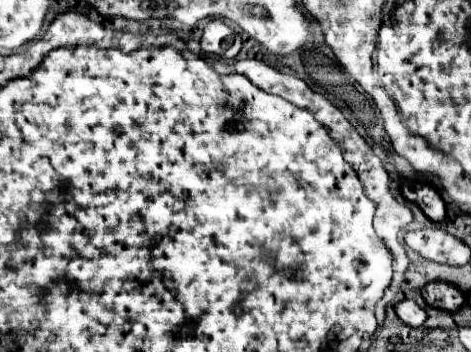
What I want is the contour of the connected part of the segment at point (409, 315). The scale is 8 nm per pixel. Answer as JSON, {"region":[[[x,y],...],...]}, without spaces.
{"region":[[[401,300],[401,302],[397,302],[395,304],[395,312],[397,312],[397,316],[405,322],[405,324],[409,324],[409,326],[421,326],[425,320],[427,320],[427,314],[425,314],[425,310],[421,308],[421,306],[417,306],[417,302],[413,302],[413,300]]]}

